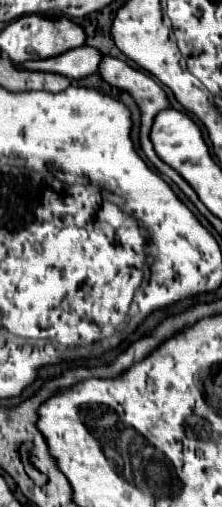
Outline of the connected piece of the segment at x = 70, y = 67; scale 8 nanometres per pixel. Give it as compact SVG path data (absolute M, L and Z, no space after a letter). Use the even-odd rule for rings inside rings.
M82 45L78 49L70 49L58 57L50 57L50 59L42 59L42 61L26 61L18 67L22 69L30 69L30 71L48 71L48 73L60 73L68 79L84 79L90 77L94 73L98 73L100 69L100 61L104 59L104 55L90 47L90 45Z

